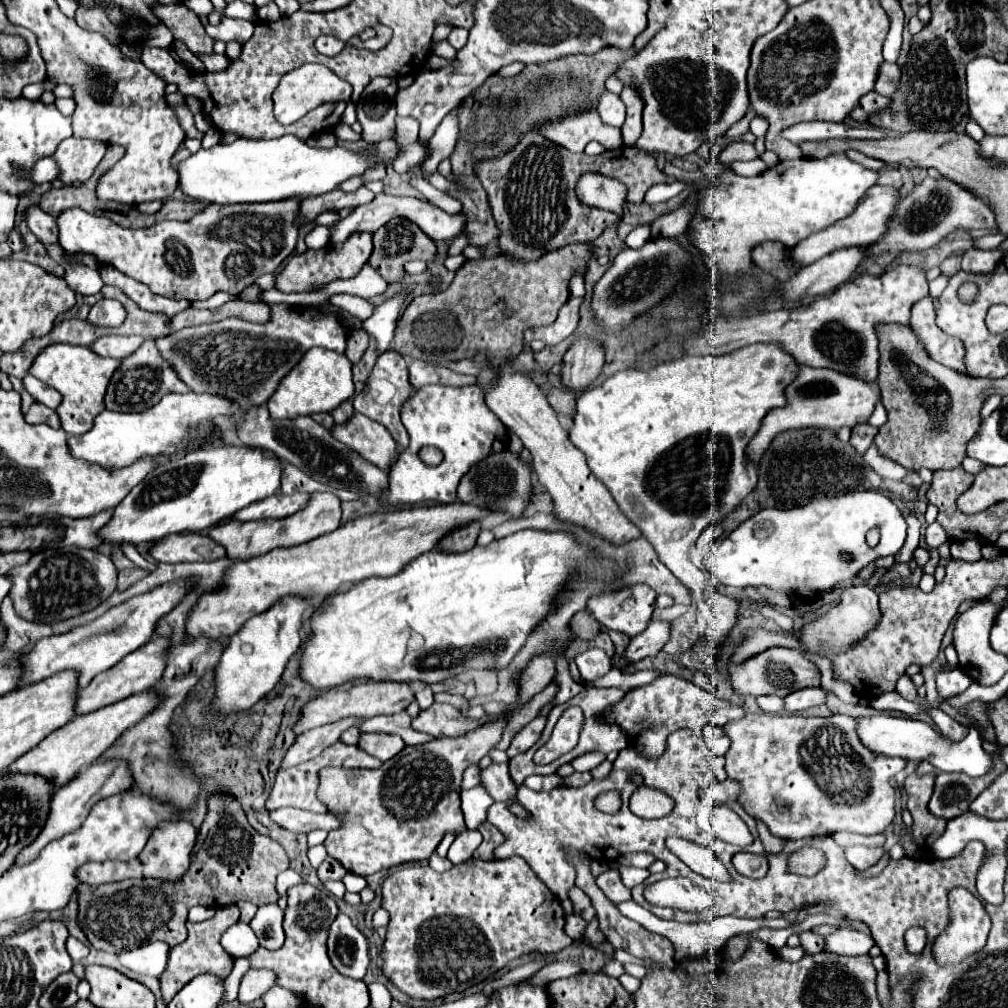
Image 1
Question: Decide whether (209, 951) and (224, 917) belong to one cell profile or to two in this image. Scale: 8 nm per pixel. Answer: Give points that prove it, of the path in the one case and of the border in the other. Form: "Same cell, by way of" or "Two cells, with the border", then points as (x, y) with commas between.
Same cell, by way of (207, 934)

